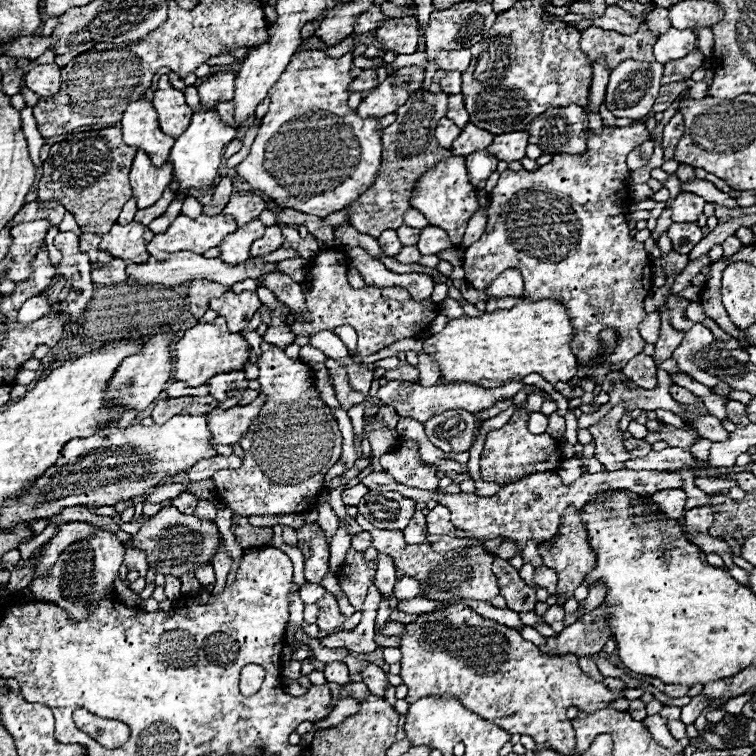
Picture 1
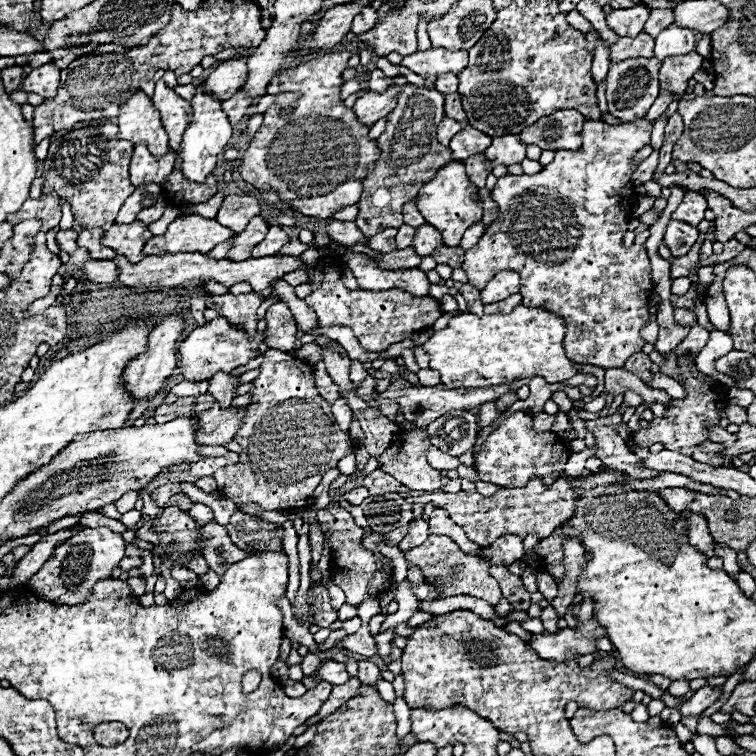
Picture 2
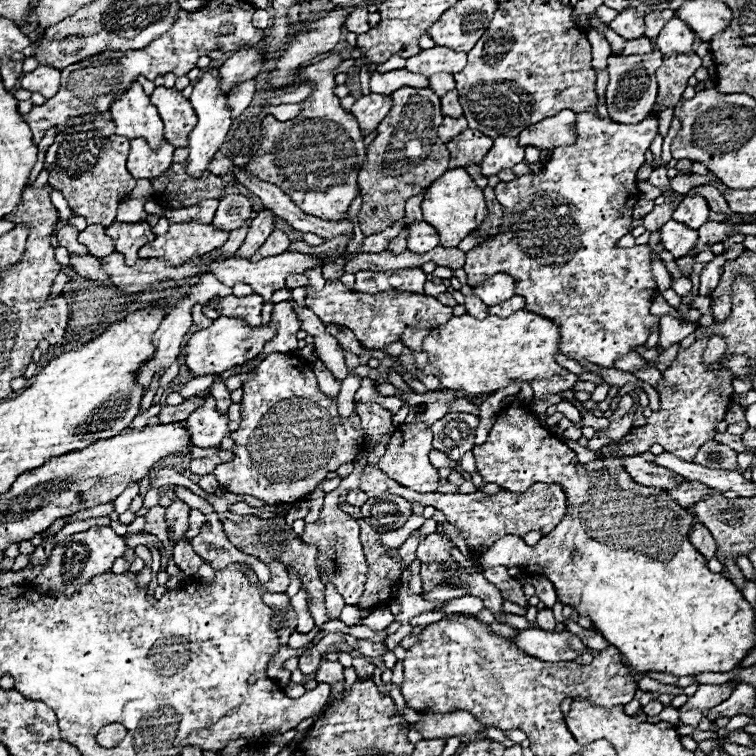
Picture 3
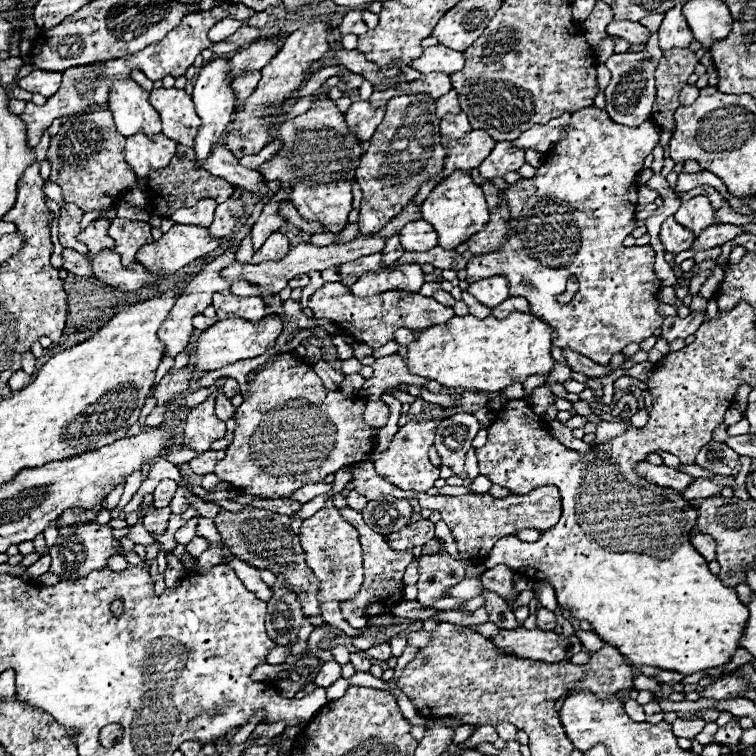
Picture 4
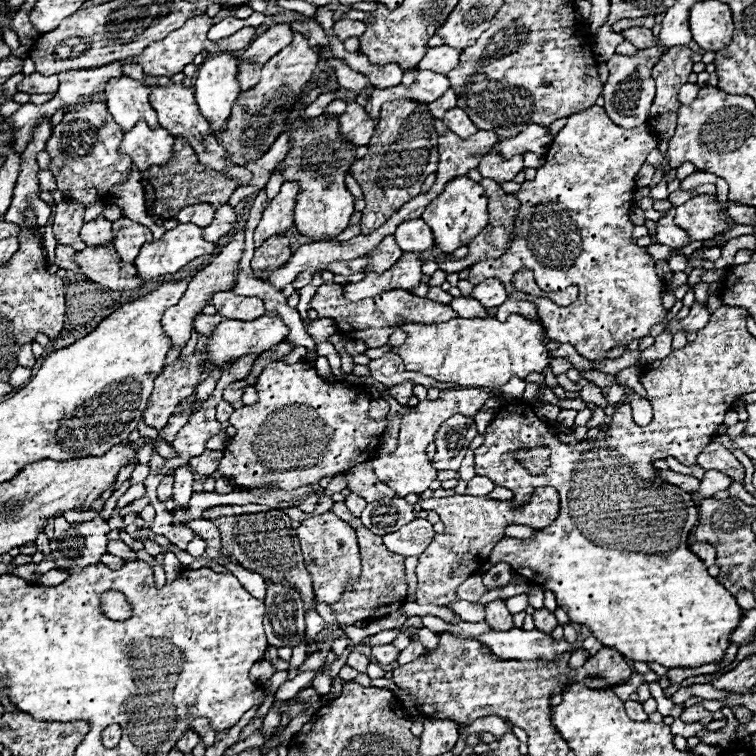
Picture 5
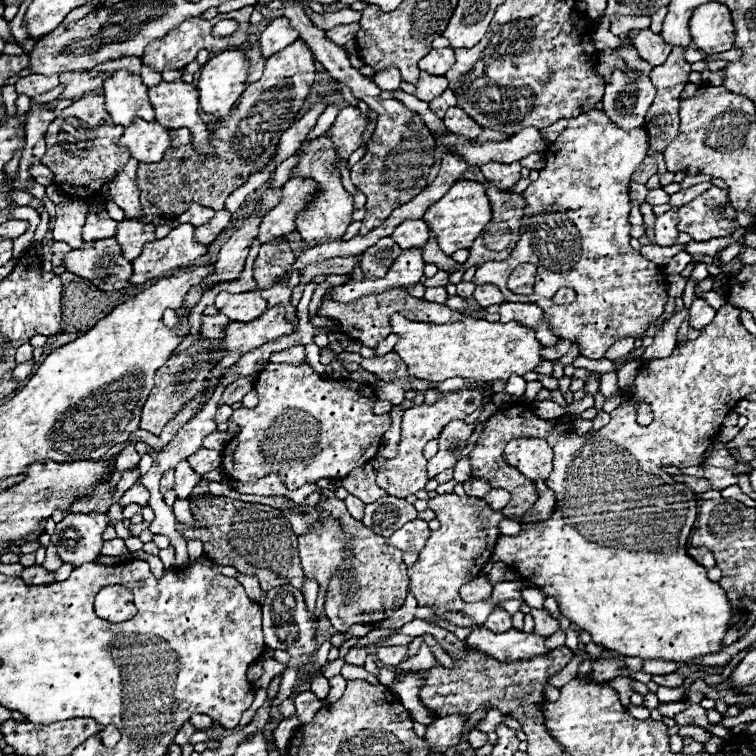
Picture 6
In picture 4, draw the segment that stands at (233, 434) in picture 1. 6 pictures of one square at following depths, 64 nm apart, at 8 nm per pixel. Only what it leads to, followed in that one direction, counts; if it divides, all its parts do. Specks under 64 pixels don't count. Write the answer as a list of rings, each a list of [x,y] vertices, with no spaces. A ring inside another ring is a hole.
[[[226,377],[219,379],[217,389],[206,398],[206,402],[194,406],[184,422],[184,432],[178,436],[178,444],[184,450],[196,450],[198,454],[206,452],[210,444],[226,434],[226,424],[214,414],[214,396],[223,391]]]

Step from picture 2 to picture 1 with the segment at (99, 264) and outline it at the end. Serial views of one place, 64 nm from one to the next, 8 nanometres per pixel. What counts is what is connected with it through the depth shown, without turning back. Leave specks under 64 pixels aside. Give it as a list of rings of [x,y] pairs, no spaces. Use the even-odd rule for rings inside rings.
[[[112,260],[104,266],[92,266],[92,280],[96,284],[120,284],[126,282],[126,270],[122,260]]]

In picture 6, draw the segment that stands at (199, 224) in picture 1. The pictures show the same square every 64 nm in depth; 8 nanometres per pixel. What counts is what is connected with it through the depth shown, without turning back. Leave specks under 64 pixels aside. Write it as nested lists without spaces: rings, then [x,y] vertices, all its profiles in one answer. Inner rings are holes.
[[[190,224],[176,226],[166,238],[144,246],[144,252],[132,260],[134,272],[130,284],[144,284],[166,272],[188,266],[190,260],[206,254],[206,246],[194,242],[194,228]]]

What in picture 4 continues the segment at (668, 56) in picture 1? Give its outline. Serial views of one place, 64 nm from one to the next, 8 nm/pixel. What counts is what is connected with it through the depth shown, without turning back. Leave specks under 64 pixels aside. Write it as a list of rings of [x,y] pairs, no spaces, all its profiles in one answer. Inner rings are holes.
[[[676,4],[664,14],[662,26],[658,30],[660,36],[660,48],[670,50],[670,48],[688,48],[690,42],[694,40],[686,18],[682,14],[682,4]]]

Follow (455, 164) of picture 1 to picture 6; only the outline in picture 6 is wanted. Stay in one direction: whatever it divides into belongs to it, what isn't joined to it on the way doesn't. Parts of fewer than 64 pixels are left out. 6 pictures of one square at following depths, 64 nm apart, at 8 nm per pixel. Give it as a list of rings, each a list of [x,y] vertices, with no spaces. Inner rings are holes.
[[[458,180],[434,206],[428,208],[424,220],[430,224],[432,232],[438,236],[438,244],[444,254],[452,256],[458,250],[470,248],[482,228],[490,222],[490,200],[486,196],[486,188],[480,182],[472,180]]]

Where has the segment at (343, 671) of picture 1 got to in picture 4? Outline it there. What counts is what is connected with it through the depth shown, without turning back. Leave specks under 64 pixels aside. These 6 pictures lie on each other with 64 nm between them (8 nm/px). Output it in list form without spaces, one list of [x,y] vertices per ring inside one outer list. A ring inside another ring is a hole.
[[[328,660],[328,662],[324,662],[324,664],[320,666],[320,672],[316,674],[314,684],[316,684],[318,688],[328,688],[328,686],[332,686],[338,678],[340,678],[340,664],[334,662],[334,660]]]

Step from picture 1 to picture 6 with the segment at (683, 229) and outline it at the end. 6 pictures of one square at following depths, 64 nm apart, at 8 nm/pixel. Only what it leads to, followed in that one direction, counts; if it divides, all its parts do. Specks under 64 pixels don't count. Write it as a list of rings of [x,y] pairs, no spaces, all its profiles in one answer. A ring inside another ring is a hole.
[[[670,208],[668,212],[656,216],[656,224],[654,224],[654,234],[656,234],[656,242],[660,246],[672,246],[676,236],[680,234],[676,224],[678,224],[678,216],[676,216],[676,208]]]

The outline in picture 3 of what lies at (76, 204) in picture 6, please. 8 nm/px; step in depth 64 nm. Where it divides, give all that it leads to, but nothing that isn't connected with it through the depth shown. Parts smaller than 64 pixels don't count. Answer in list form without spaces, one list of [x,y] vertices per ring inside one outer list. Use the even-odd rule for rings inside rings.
[[[64,224],[64,226],[56,232],[58,244],[60,244],[60,246],[64,246],[64,248],[66,248],[68,252],[72,252],[72,254],[86,256],[86,254],[88,254],[88,248],[76,242],[76,234],[78,234],[76,226],[72,226],[72,224]]]

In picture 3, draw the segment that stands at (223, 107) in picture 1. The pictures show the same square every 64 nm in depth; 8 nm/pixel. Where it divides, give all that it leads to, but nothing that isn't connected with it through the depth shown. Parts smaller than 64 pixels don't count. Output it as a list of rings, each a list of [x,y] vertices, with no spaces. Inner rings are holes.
[[[252,78],[252,80],[238,84],[238,88],[228,92],[228,100],[230,100],[228,106],[232,110],[232,118],[238,118],[240,114],[244,114],[244,110],[250,106],[250,102],[254,98],[256,86],[258,86],[258,82],[256,82],[256,78]]]

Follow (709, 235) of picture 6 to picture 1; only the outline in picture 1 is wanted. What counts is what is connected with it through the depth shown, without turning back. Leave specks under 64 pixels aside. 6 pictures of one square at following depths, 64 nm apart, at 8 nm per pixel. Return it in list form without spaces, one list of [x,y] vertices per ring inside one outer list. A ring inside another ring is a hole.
[[[680,192],[676,200],[672,200],[672,220],[696,220],[702,216],[706,200],[692,192]]]

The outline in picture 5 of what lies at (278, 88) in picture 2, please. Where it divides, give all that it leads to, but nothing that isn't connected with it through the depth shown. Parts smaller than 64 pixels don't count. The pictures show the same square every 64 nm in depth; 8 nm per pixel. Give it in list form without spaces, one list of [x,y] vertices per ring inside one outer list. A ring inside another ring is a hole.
[[[326,116],[314,118],[308,126],[300,126],[300,120],[288,126],[292,150],[276,170],[282,170],[284,180],[294,180],[302,186],[296,198],[296,228],[302,236],[324,240],[326,236],[338,236],[350,222],[354,212],[354,196],[344,186],[344,176],[354,164],[356,148],[344,142],[338,134],[338,118],[326,120]]]

